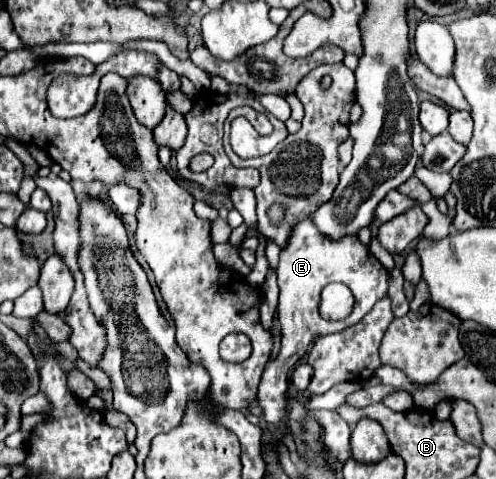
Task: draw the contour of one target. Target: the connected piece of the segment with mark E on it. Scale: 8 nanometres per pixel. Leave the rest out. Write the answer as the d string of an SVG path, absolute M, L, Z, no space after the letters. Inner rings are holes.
M302 221L296 225L290 243L286 245L286 249L282 249L280 253L280 265L278 265L278 287L280 287L280 303L278 303L278 319L282 325L282 347L276 359L272 359L260 379L258 385L258 405L262 409L262 417L266 423L278 425L286 419L288 415L288 387L290 387L290 369L306 355L308 345L314 341L314 335L328 335L328 333L336 333L342 331L354 323L358 323L372 307L378 299L382 299L388 291L388 271L382 267L382 263L368 251L368 247L364 243L360 243L360 239L356 235L344 235L342 239L330 239L326 235L322 235L314 223L310 221ZM330 281L340 281L344 285L350 287L352 295L354 295L354 309L348 315L348 319L340 319L340 321L326 321L322 319L318 307L320 307L320 293L322 289L330 283Z

